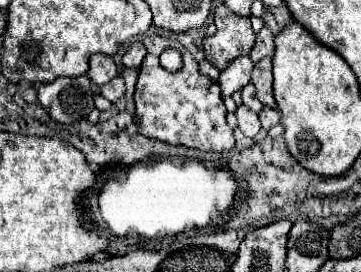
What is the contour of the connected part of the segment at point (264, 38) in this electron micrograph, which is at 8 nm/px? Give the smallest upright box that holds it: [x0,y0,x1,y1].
[249,27,275,63]

